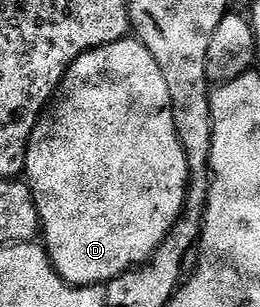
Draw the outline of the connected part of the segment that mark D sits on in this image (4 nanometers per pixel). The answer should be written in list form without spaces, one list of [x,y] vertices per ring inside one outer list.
[[[126,38],[119,42],[111,42],[107,46],[87,50],[79,54],[75,62],[71,62],[63,82],[57,87],[52,103],[42,112],[31,134],[25,155],[23,176],[37,204],[43,247],[48,252],[49,260],[55,266],[55,270],[66,282],[78,286],[104,286],[110,280],[128,272],[130,268],[149,263],[155,250],[159,250],[159,246],[167,238],[167,234],[173,229],[175,222],[181,216],[181,211],[185,208],[185,195],[189,192],[189,163],[187,154],[179,142],[179,134],[175,130],[175,114],[171,102],[171,90],[167,90],[167,78],[163,78],[163,70],[159,70],[159,62],[155,62],[151,50],[147,50],[145,44],[136,38]]]

